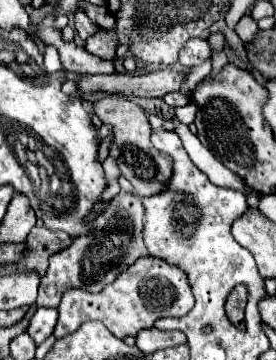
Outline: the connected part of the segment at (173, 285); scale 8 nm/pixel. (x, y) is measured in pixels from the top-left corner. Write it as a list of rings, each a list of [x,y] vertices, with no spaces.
[[[144,256],[136,260],[130,268],[126,268],[112,284],[108,284],[102,292],[92,294],[86,290],[70,290],[62,296],[58,306],[60,318],[54,330],[56,338],[64,338],[76,328],[80,328],[88,320],[100,320],[106,328],[118,336],[136,336],[140,330],[154,326],[158,318],[164,316],[186,316],[194,306],[194,296],[188,284],[188,276],[182,274],[182,268],[174,264],[166,264],[166,260],[156,256]]]

